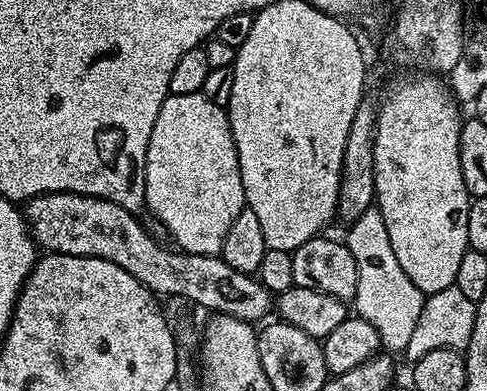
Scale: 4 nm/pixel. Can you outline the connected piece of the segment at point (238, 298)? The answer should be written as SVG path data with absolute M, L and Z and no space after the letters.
M44 192L27 201L26 219L32 239L45 253L106 258L114 266L122 266L126 274L134 274L157 297L181 296L209 308L209 313L233 316L250 325L263 321L263 316L273 311L273 293L255 275L234 270L221 255L185 254L171 247L163 248L150 233L144 232L133 213L114 202L73 192Z

